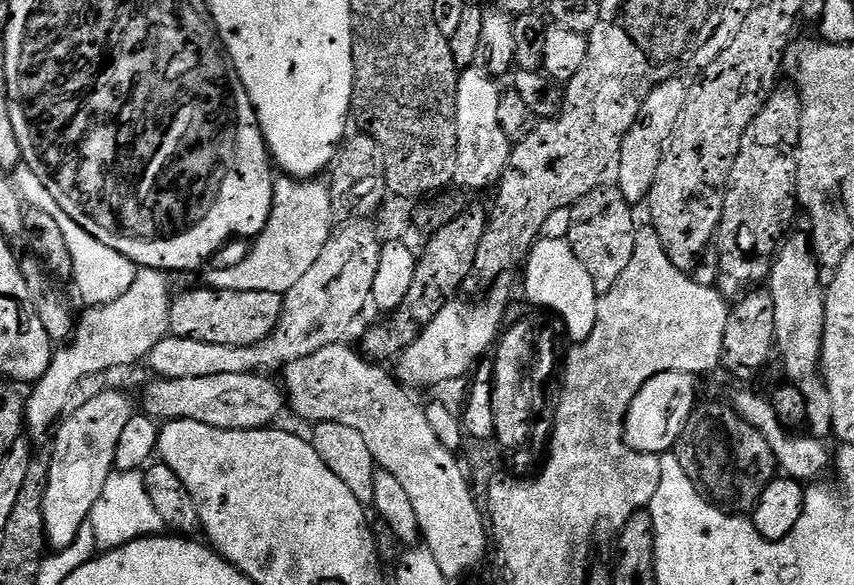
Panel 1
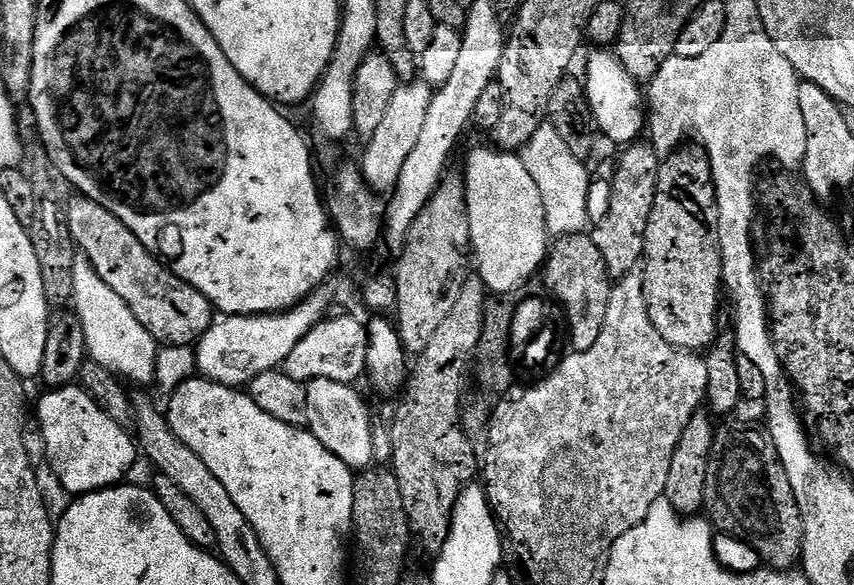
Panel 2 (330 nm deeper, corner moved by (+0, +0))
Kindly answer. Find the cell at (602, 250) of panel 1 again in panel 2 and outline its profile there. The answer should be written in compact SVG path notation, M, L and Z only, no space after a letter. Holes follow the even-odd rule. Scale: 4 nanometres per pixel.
M588 234L559 237L551 245L548 258L544 261L543 276L545 286L557 296L553 297L566 317L571 347L577 352L590 350L590 346L598 342L598 334L602 334L606 310L613 303L614 280L608 274L602 250L594 246L592 237Z

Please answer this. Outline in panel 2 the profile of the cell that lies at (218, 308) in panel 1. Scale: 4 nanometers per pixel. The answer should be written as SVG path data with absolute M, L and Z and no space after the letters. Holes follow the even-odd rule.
M76 194L73 197L66 204L69 233L77 249L87 258L90 266L94 266L98 278L102 278L102 282L106 282L106 286L110 286L110 290L114 290L114 294L118 294L118 298L122 298L122 302L130 306L130 314L134 314L134 318L138 318L138 322L142 322L142 326L146 326L149 334L161 345L189 347L200 341L214 323L212 303L201 292L194 290L194 286L175 276L163 260L148 252L146 246L138 242L135 234L122 221L114 218L114 214L110 214L110 210L98 206L98 202L85 196Z

